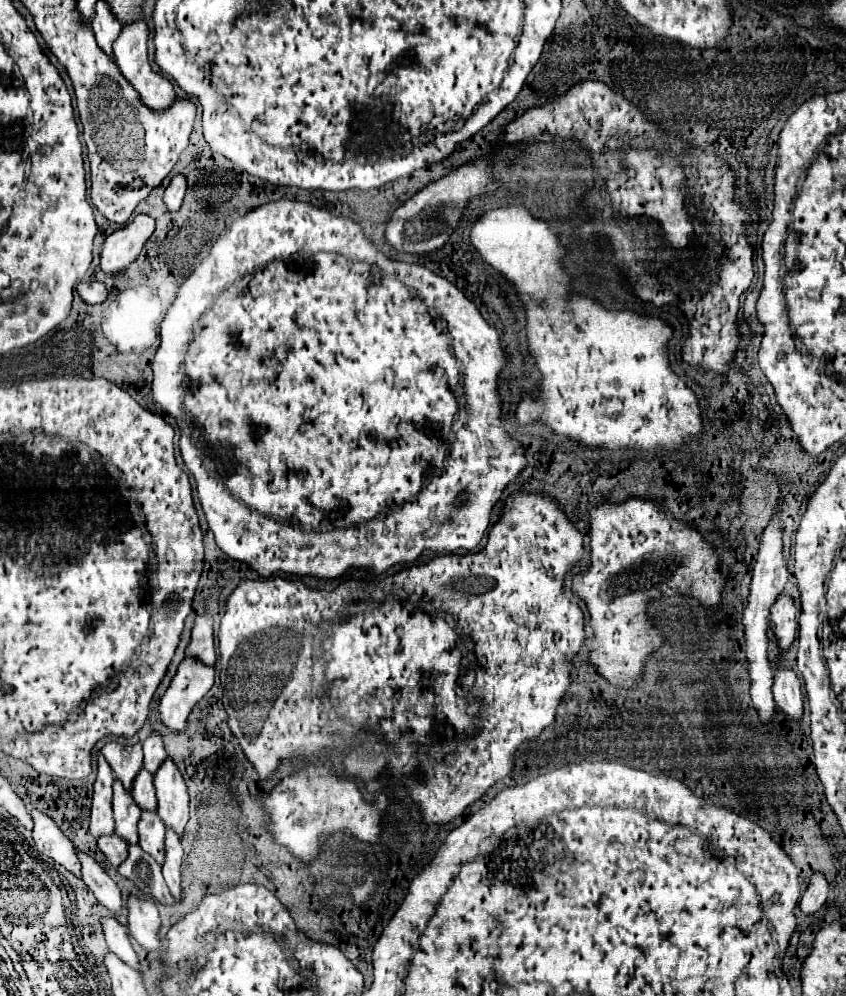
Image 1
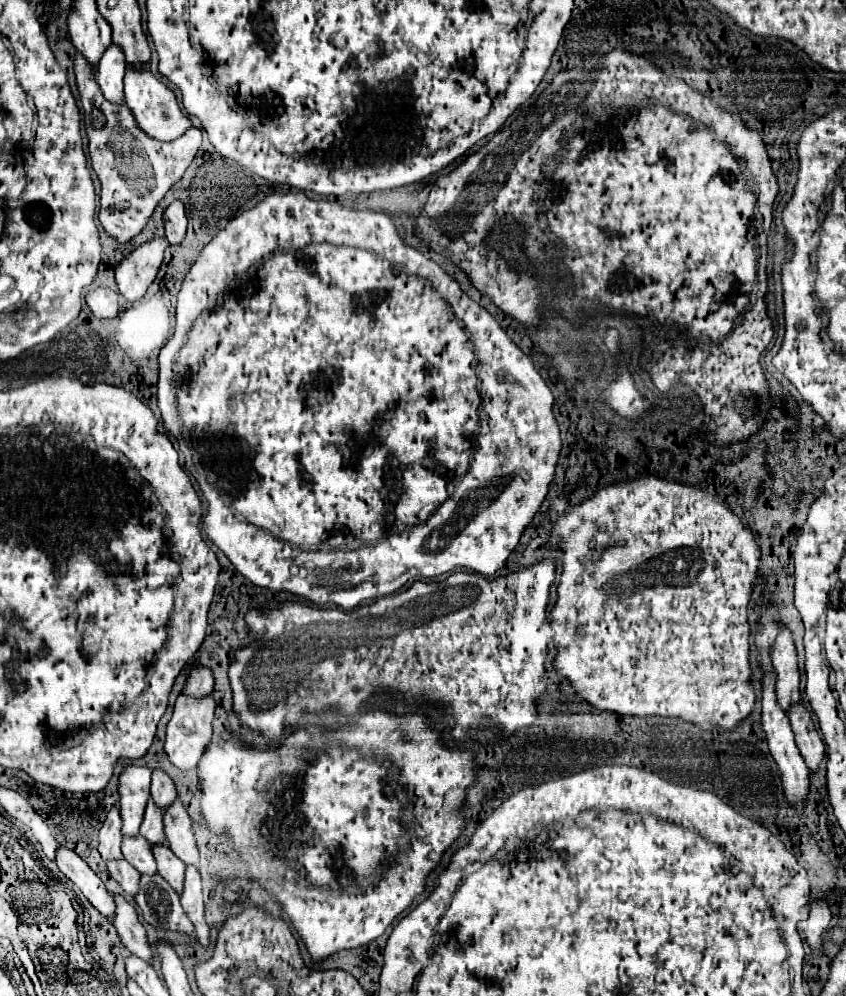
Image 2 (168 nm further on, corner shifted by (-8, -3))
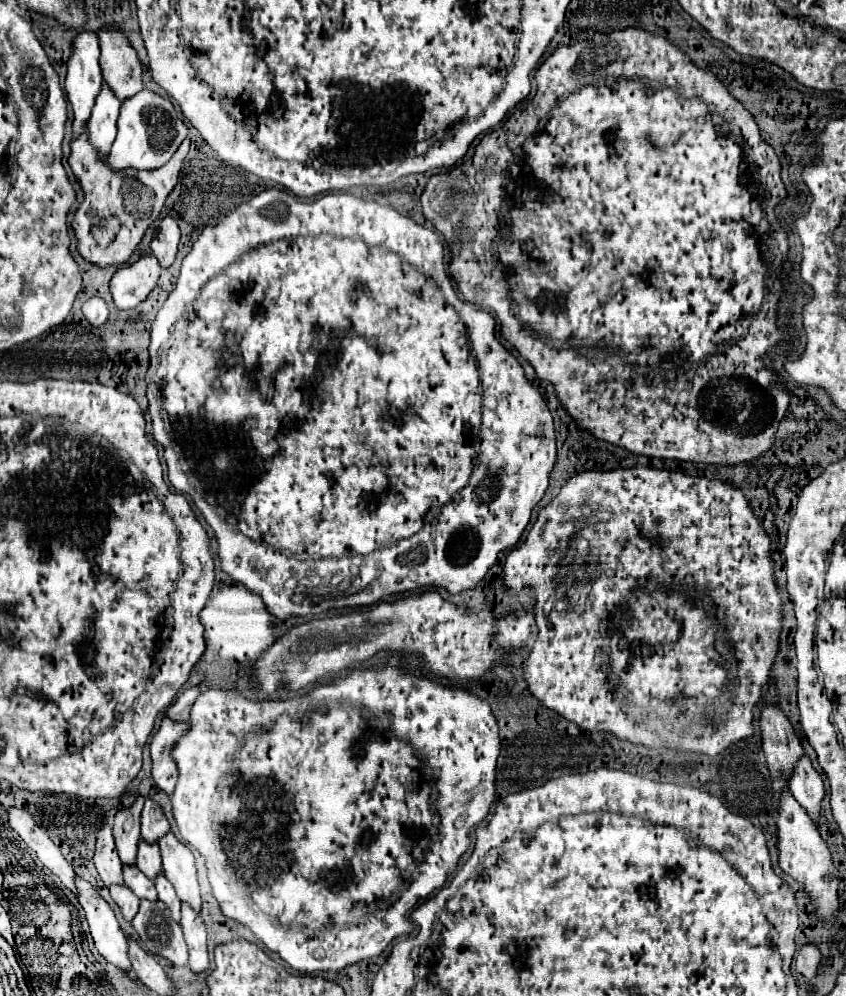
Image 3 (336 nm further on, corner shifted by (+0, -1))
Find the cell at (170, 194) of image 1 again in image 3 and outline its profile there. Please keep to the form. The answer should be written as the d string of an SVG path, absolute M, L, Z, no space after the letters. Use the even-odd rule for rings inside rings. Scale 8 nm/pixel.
M171 217L161 219L159 235L153 237L153 241L151 241L151 253L157 257L157 261L163 269L171 267L171 263L175 261L177 245L179 245L179 227L177 227L175 219L171 219Z

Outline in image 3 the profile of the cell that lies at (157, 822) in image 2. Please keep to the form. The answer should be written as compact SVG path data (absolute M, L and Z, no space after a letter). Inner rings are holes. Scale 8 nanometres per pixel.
M141 841L139 843L139 853L137 853L137 867L151 881L155 881L155 877L159 877L159 873L161 873L161 853L159 853L159 845L149 845L149 843Z

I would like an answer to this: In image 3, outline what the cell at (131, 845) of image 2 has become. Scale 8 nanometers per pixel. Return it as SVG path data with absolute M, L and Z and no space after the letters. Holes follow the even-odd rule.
M125 867L123 869L123 877L125 877L125 885L139 897L139 899L147 899L147 901L157 901L157 891L155 885L137 869L137 867Z

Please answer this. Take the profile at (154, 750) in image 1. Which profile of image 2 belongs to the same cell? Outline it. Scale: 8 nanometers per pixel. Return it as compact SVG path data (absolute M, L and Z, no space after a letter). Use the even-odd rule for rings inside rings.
M153 769L153 781L151 781L151 797L155 801L157 807L161 809L167 809L175 797L177 797L177 791L175 791L175 783L173 779L161 771L161 769Z

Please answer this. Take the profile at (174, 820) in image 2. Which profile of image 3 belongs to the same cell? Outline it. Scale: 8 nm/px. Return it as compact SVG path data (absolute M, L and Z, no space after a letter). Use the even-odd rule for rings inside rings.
M173 833L163 837L159 841L159 847L163 857L163 873L175 887L177 897L181 899L181 903L191 905L191 909L199 913L201 897L199 897L199 883L191 849L185 843L177 841Z

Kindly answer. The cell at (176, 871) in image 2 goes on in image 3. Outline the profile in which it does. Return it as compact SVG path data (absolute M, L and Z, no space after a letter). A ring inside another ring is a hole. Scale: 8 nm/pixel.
M159 875L159 877L157 877L157 881L155 881L155 887L157 887L159 899L169 907L171 917L179 923L179 917L181 917L181 901L177 899L173 885L165 879L165 875Z

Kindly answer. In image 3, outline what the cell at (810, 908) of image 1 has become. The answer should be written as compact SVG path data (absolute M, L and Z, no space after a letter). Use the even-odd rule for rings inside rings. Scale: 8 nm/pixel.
M807 943L795 957L795 971L801 973L805 979L813 979L817 975L819 961L821 961L821 951L813 943Z

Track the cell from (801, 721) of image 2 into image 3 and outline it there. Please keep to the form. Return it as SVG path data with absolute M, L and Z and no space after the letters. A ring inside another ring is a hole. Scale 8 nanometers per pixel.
M807 755L801 757L801 761L797 761L795 773L789 781L789 791L793 793L795 801L799 801L799 805L807 811L811 821L817 825L821 813L821 801L825 797L825 787L821 775L811 767Z

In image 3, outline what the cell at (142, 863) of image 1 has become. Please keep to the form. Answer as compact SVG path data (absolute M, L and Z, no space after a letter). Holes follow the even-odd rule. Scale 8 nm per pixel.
M141 901L133 927L147 953L161 955L171 965L187 965L187 943L183 939L183 931L161 901Z

